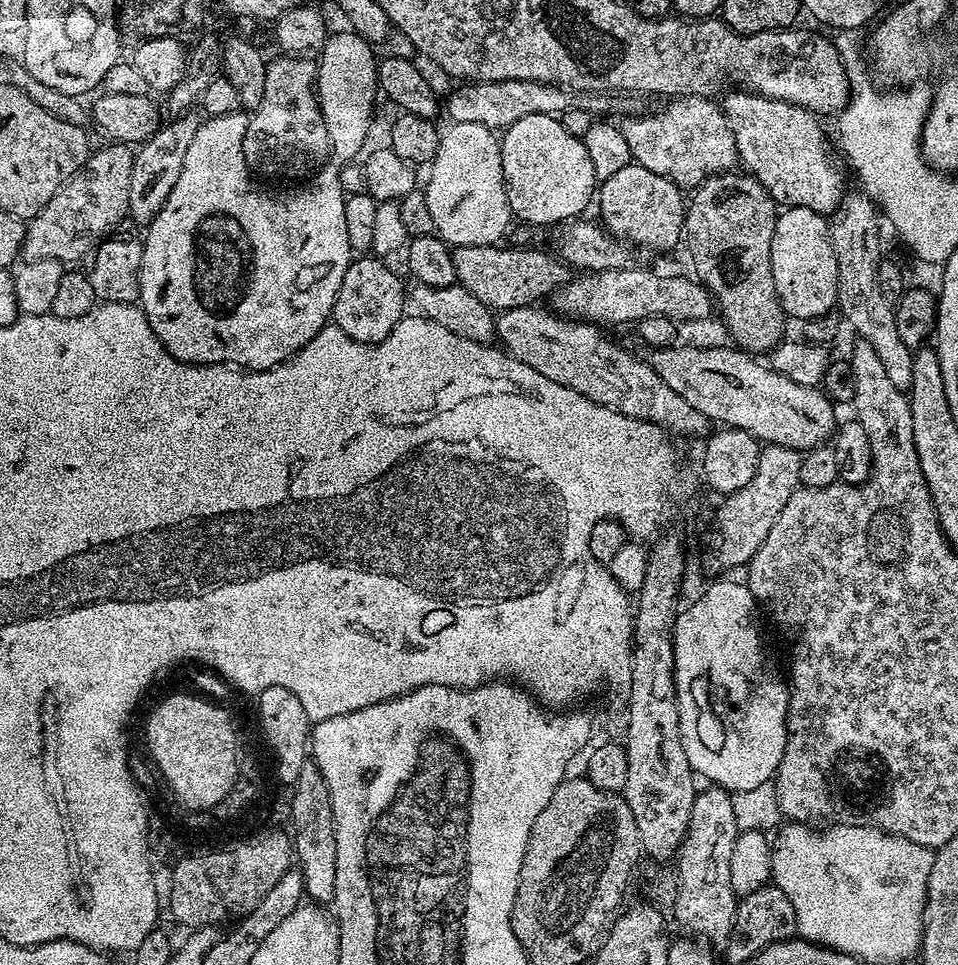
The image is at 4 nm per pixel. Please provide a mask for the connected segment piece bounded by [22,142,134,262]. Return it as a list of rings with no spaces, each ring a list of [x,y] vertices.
[[[108,142],[105,148],[91,153],[88,161],[60,187],[58,194],[46,202],[46,206],[31,220],[27,221],[28,229],[24,239],[22,253],[25,261],[50,258],[61,262],[79,261],[91,252],[95,244],[100,243],[128,216],[130,206],[130,174],[132,173],[133,149],[126,143]]]

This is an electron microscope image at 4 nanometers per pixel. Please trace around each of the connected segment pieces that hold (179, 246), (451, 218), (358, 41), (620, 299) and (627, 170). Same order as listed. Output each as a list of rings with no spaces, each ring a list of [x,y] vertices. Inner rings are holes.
[[[244,110],[225,116],[214,116],[205,119],[198,134],[194,134],[194,142],[190,142],[190,150],[186,150],[186,158],[182,162],[182,174],[178,174],[178,182],[174,182],[174,190],[170,190],[170,198],[166,198],[160,213],[147,225],[148,237],[143,237],[142,240],[144,253],[138,304],[144,309],[154,334],[175,360],[187,364],[231,364],[241,370],[261,372],[293,356],[329,323],[338,286],[342,286],[342,278],[354,259],[354,249],[350,246],[350,238],[346,234],[346,195],[339,184],[338,171],[317,171],[314,176],[316,188],[304,188],[293,196],[267,196],[252,185],[253,177],[250,175],[250,164],[243,146],[248,118],[249,113]]]
[[[458,123],[448,128],[440,137],[438,154],[431,162],[428,184],[424,186],[427,206],[435,222],[434,230],[447,245],[456,248],[462,245],[497,243],[512,219],[504,184],[499,137],[493,129],[481,123]]]
[[[355,30],[336,32],[327,37],[318,56],[317,91],[320,97],[320,109],[324,115],[326,128],[333,146],[340,144],[360,144],[372,128],[372,107],[378,97],[378,60],[372,57],[373,45],[364,40]]]
[[[629,266],[618,270],[573,275],[568,283],[558,289],[560,301],[554,308],[555,315],[571,322],[587,322],[597,326],[605,326],[604,324],[629,324],[632,326],[647,316],[669,316],[674,321],[683,322],[683,320],[704,320],[711,312],[713,315],[712,295],[704,289],[699,280],[695,278],[687,280],[684,276],[660,277],[658,273],[651,272],[648,268],[636,267]]]
[[[631,162],[622,167],[618,174],[602,181],[598,188],[598,204],[600,212],[604,215],[602,224],[617,240],[627,242],[629,245],[641,244],[644,248],[664,248],[675,240],[681,239],[684,231],[684,213],[686,211],[685,193],[672,180],[646,170],[642,165]]]

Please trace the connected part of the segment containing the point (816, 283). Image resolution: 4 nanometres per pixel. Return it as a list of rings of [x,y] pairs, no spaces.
[[[788,206],[777,215],[772,239],[772,273],[780,306],[796,322],[813,320],[837,307],[838,262],[832,249],[829,221],[821,213]]]

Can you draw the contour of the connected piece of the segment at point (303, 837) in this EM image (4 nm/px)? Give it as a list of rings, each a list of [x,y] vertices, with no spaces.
[[[315,762],[302,766],[301,774],[291,785],[290,797],[293,806],[290,828],[294,833],[294,856],[300,873],[304,875],[305,893],[316,902],[331,901],[336,894],[336,823],[332,813],[332,791],[326,786],[326,778]]]

